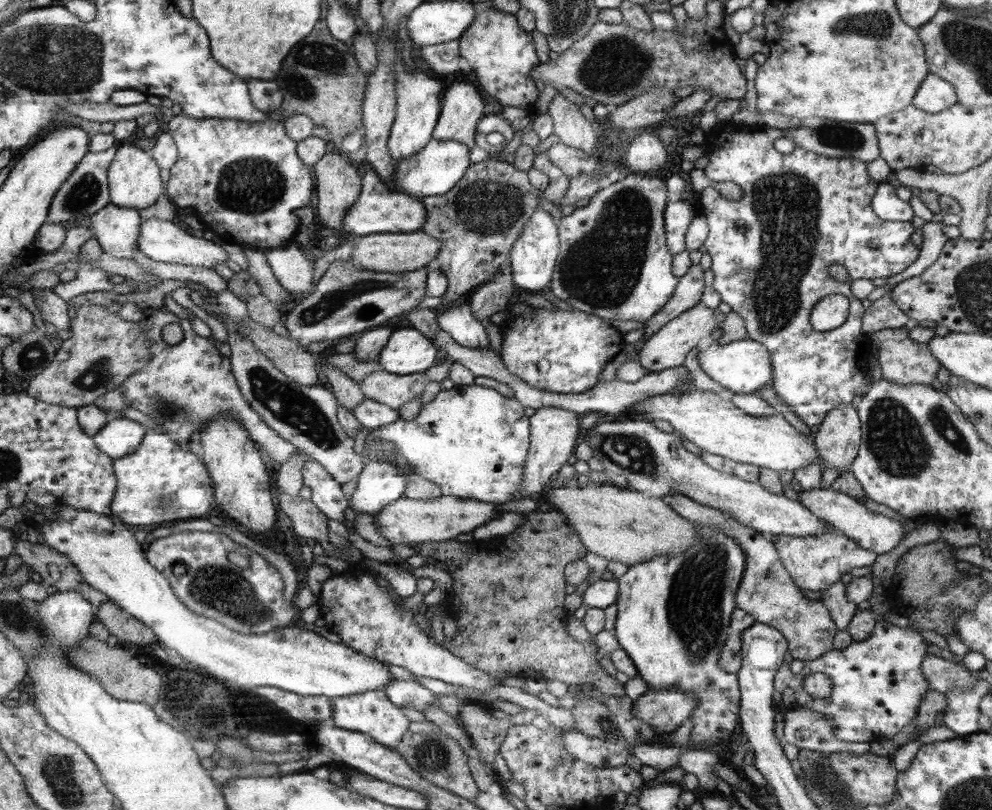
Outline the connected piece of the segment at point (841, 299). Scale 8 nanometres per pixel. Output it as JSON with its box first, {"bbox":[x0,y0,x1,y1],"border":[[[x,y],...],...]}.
{"bbox":[812,294,849,331],"border":[[[829,294],[814,306],[812,325],[818,331],[829,331],[841,327],[848,318],[849,298],[840,294]]]}

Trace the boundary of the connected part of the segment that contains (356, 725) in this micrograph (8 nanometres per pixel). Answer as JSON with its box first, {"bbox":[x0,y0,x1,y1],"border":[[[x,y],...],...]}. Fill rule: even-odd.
{"bbox":[331,690,411,751],"border":[[[372,690],[366,694],[352,694],[350,696],[331,699],[332,716],[331,723],[338,728],[358,731],[369,734],[375,741],[390,747],[395,751],[400,746],[411,720],[387,695],[385,690]]]}

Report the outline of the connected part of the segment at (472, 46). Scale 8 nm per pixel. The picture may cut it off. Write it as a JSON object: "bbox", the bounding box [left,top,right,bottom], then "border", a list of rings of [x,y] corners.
{"bbox":[459,3,540,114],"border":[[[489,3],[479,7],[476,21],[459,38],[459,51],[467,69],[474,70],[480,86],[503,107],[515,106],[534,114],[538,92],[532,72],[540,60],[534,52],[532,36],[518,24],[516,15],[502,12]]]}

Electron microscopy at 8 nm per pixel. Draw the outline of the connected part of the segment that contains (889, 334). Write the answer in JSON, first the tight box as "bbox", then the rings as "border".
{"bbox":[870,327,941,386],"border":[[[908,327],[885,328],[870,334],[876,356],[881,364],[882,376],[890,382],[910,386],[911,384],[931,385],[936,380],[941,362],[934,358],[928,343],[914,342],[908,334]]]}

